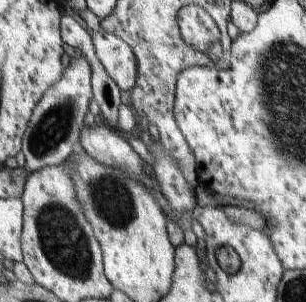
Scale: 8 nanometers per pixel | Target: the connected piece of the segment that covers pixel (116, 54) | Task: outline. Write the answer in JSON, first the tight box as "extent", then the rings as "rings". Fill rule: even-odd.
{"extent":[92,30,139,91],"rings":[[[98,30],[92,32],[94,48],[108,74],[121,90],[131,91],[139,79],[139,60],[128,41],[116,34]]]}

